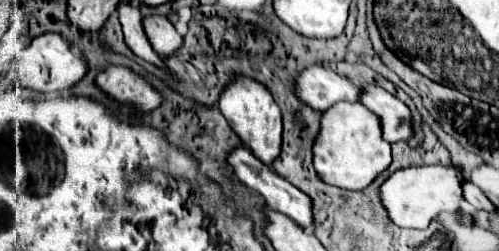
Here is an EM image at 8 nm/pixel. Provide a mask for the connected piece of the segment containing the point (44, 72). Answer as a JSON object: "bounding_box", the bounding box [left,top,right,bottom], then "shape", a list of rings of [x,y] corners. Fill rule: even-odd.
{"bounding_box":[16,33,88,93],"shape":[[[44,33],[44,35],[36,37],[32,41],[32,45],[22,53],[22,57],[18,59],[16,71],[22,71],[22,73],[18,73],[18,81],[22,87],[32,87],[40,93],[56,93],[56,91],[68,89],[74,83],[78,83],[88,71],[88,61],[84,59],[82,53],[74,55],[72,43],[64,35]],[[32,71],[34,71],[34,75],[32,75]]]}

